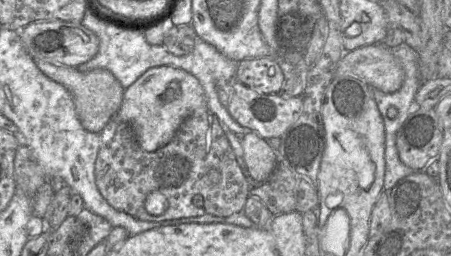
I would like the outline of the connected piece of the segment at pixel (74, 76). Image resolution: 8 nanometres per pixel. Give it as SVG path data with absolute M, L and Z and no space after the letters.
M34 59L34 61L43 74L68 90L74 101L77 117L85 130L100 133L107 123L117 115L125 89L108 70L94 69L81 72L77 68L51 63L42 59Z

